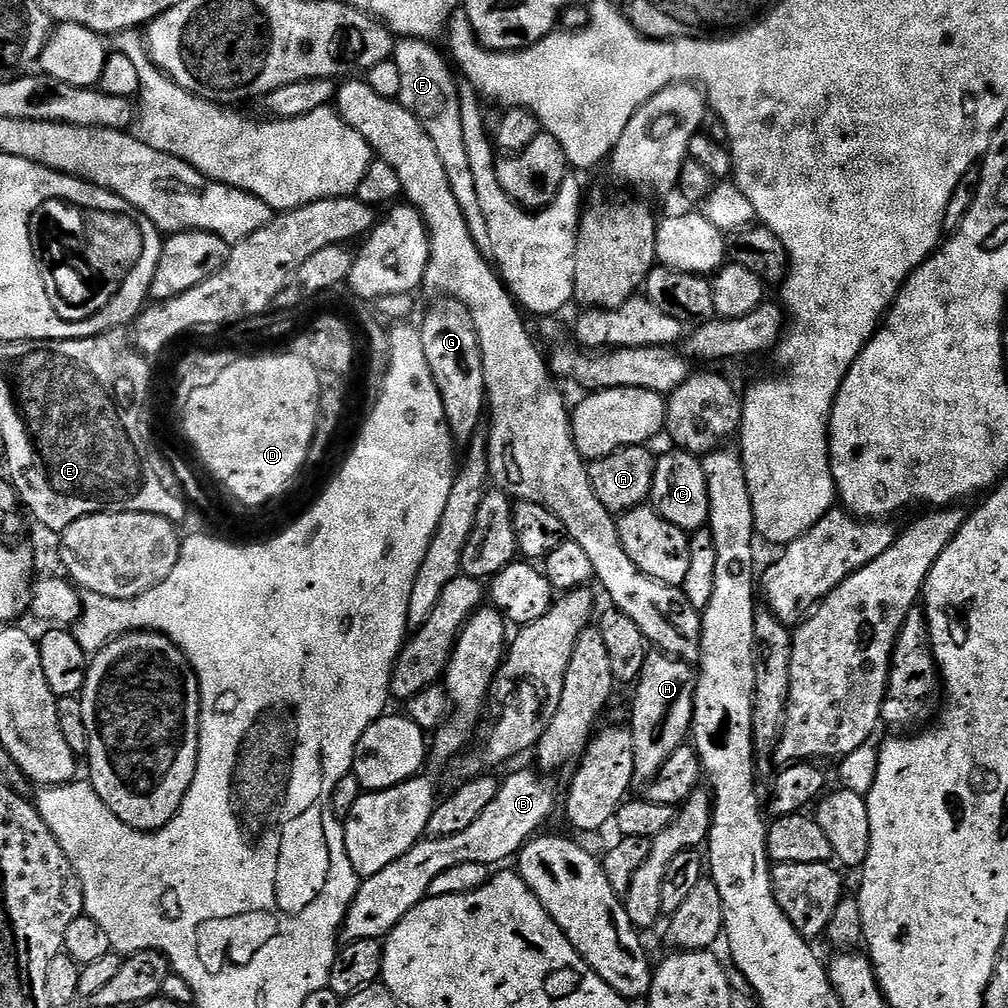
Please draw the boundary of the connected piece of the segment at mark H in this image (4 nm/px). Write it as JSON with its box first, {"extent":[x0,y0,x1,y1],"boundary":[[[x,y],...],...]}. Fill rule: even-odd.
{"extent":[630,650,697,790],"boundary":[[[659,650],[649,651],[642,666],[642,674],[634,685],[632,696],[632,724],[630,731],[634,738],[633,785],[640,790],[647,789],[653,778],[666,766],[666,758],[674,750],[685,747],[692,730],[694,698],[696,697],[697,673],[687,660],[680,660]]]}

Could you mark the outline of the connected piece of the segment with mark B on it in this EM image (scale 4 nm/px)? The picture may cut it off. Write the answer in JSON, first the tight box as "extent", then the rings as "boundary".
{"extent":[343,772,552,941],"boundary":[[[512,772],[503,777],[498,798],[494,798],[494,802],[490,802],[490,806],[486,806],[486,810],[482,810],[482,814],[470,822],[470,827],[462,830],[462,834],[419,840],[413,848],[406,850],[406,854],[402,854],[402,858],[398,858],[398,862],[390,862],[386,870],[363,877],[344,920],[343,939],[383,941],[392,933],[394,926],[414,910],[414,906],[426,899],[430,882],[434,882],[442,870],[451,870],[461,862],[495,866],[511,856],[513,859],[543,829],[540,827],[552,812],[552,792],[547,782],[536,780],[537,773],[532,772]]]}

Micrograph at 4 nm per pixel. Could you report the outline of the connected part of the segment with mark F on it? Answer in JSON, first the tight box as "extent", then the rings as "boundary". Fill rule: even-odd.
{"extent":[393,37,493,258],"boundary":[[[403,37],[397,41],[393,52],[393,60],[398,66],[398,74],[401,75],[401,89],[397,100],[404,109],[418,118],[418,122],[422,123],[422,128],[426,130],[426,134],[437,147],[438,154],[441,155],[442,166],[445,167],[450,181],[450,188],[466,218],[472,240],[483,256],[490,258],[493,254],[490,234],[487,233],[486,218],[483,217],[482,209],[479,207],[478,194],[475,193],[474,174],[471,173],[466,142],[463,141],[458,83],[456,84],[454,80],[451,63],[434,47],[436,46],[427,40],[412,37]]]}

